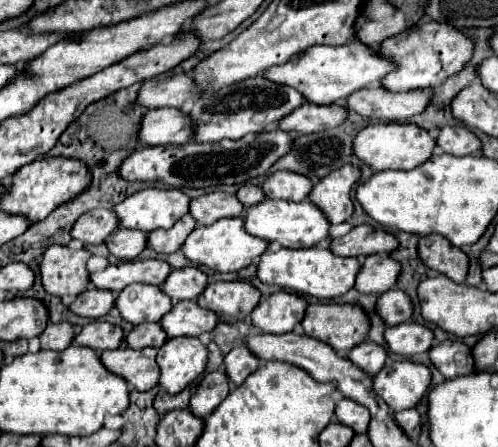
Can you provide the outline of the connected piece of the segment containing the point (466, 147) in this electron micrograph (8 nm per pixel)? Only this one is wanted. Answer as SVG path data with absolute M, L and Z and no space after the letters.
M445 126L437 138L439 150L453 156L467 156L481 152L481 140L467 126Z

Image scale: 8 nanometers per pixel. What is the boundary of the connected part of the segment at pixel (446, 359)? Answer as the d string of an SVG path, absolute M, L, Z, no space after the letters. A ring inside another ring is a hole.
M445 340L441 344L435 344L429 350L429 356L431 356L431 362L439 368L439 372L447 380L475 372L473 352L467 344L459 340Z

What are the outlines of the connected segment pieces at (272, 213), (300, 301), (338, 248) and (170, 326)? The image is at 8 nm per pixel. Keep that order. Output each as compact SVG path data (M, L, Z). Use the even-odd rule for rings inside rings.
M263 200L257 206L251 206L247 210L245 218L245 228L249 234L269 240L273 244L285 246L285 248L313 248L317 242L329 238L329 228L331 222L327 216L315 208L311 200L303 202L283 202L283 200Z
M275 292L259 302L259 306L251 312L253 326L263 332L291 332L305 316L307 300L293 292Z
M369 224L355 226L349 234L331 242L331 250L337 256L369 256L369 254L389 254L399 248L399 240L381 228L373 228Z
M183 300L173 306L169 314L163 316L161 326L169 338L177 336L201 336L217 326L217 314L209 308L199 308L197 300Z

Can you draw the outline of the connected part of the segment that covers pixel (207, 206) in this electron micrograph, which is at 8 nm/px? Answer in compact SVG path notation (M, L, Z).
M211 192L211 194L205 194L205 196L191 200L189 212L191 212L191 216L195 216L199 226L209 226L209 224L217 222L219 218L241 216L243 208L245 206L237 200L235 194Z

